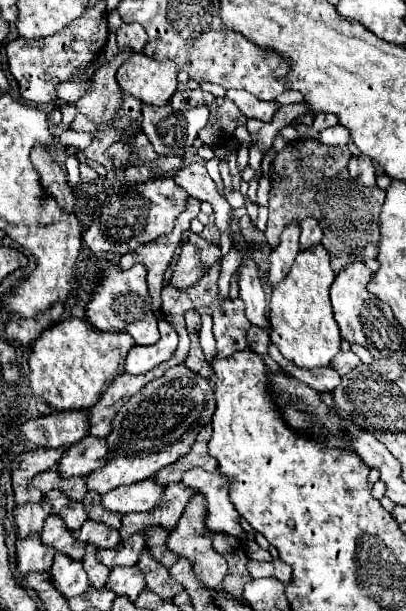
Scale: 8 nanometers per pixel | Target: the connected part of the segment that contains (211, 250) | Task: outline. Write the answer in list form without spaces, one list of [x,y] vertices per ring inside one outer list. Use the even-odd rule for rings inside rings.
[[[189,233],[187,243],[181,249],[179,263],[175,267],[171,283],[175,287],[189,287],[189,283],[195,283],[201,275],[205,275],[205,271],[221,257],[223,253],[219,243],[213,243],[195,233]]]

